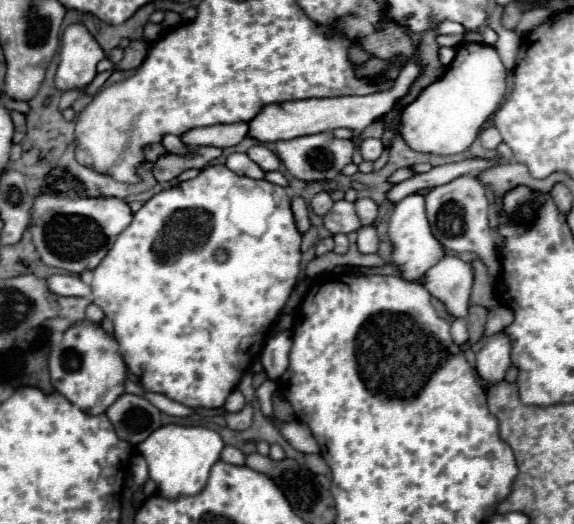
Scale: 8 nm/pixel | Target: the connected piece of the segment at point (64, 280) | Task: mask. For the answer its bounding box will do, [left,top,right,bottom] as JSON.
[46,275,92,297]

